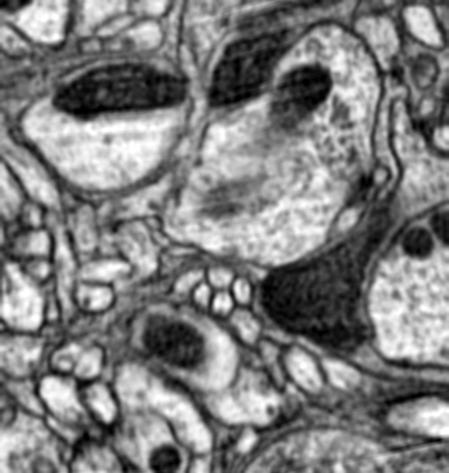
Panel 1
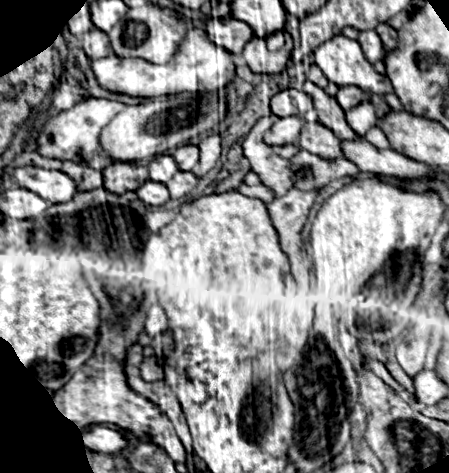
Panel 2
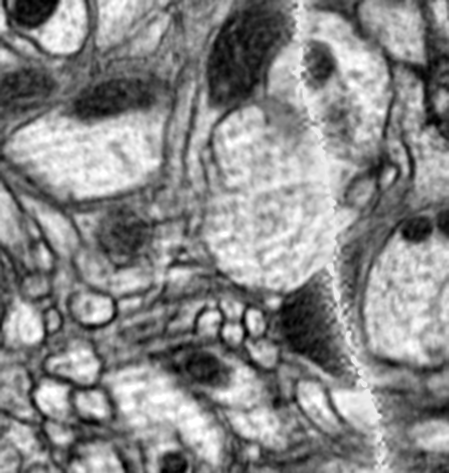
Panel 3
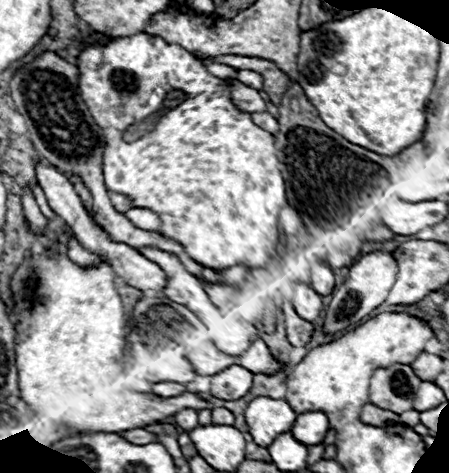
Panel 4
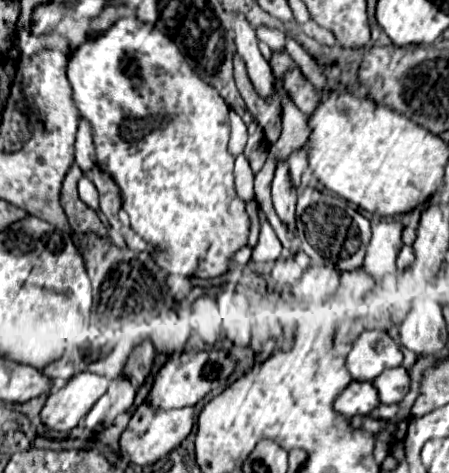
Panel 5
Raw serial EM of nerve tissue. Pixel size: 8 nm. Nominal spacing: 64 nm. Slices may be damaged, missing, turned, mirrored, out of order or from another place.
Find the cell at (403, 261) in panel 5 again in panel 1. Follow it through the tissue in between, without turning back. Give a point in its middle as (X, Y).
(28, 243)

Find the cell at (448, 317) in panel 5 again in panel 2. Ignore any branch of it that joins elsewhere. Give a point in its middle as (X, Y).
(370, 44)

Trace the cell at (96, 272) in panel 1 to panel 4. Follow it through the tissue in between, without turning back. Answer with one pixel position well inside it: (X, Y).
(232, 339)

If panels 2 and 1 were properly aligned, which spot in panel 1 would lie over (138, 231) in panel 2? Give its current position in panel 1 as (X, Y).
(277, 280)

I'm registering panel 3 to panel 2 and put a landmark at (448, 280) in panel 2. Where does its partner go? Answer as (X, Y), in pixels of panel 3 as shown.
(63, 67)

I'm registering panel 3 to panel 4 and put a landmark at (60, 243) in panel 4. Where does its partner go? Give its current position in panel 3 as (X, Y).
(156, 105)

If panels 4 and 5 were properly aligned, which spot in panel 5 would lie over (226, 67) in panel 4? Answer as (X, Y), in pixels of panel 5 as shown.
(83, 158)

